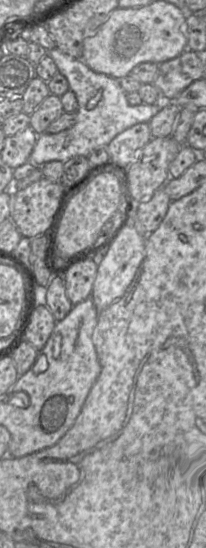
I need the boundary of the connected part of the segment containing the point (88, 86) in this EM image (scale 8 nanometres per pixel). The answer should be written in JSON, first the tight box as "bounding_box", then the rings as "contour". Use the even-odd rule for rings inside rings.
{"bounding_box":[28,47,163,167],"contour":[[[57,47],[49,50],[48,55],[58,72],[67,79],[69,90],[76,96],[78,108],[76,122],[72,127],[54,134],[44,132],[38,135],[28,160],[37,167],[50,161],[64,163],[74,156],[87,157],[96,148],[107,147],[115,136],[129,127],[141,122],[148,123],[161,108],[163,101],[130,105],[127,93],[118,79],[92,71],[81,59],[75,59]]]}

